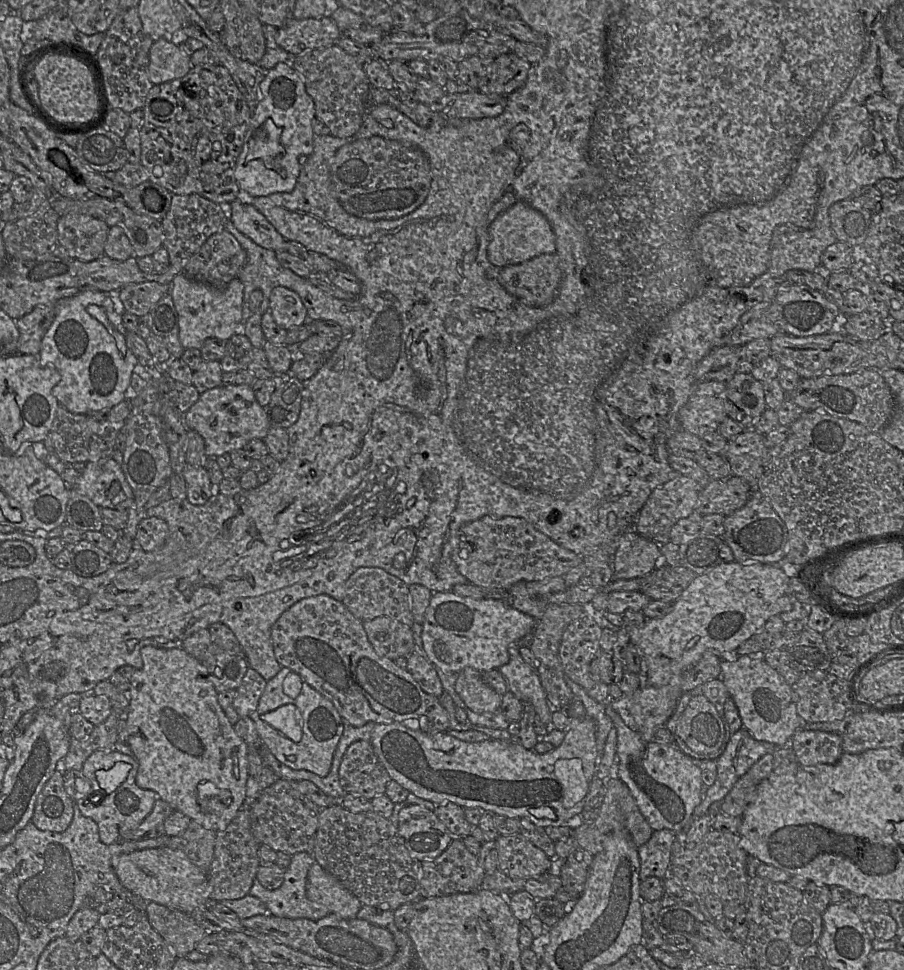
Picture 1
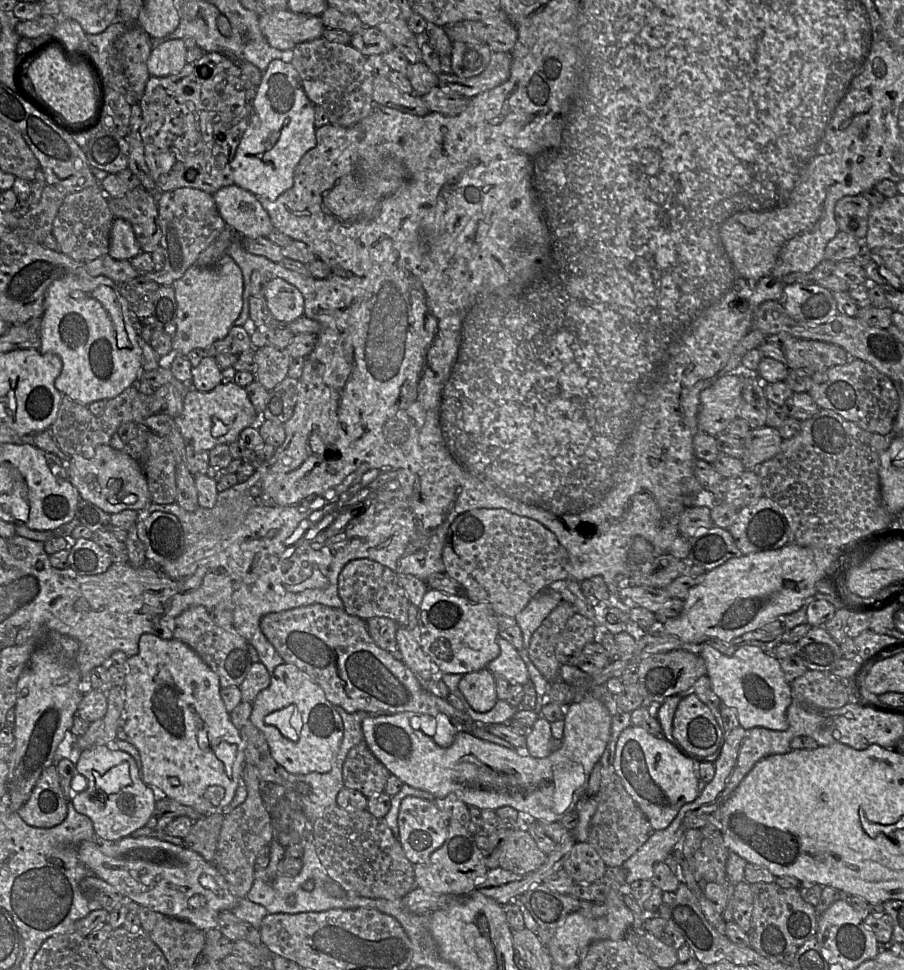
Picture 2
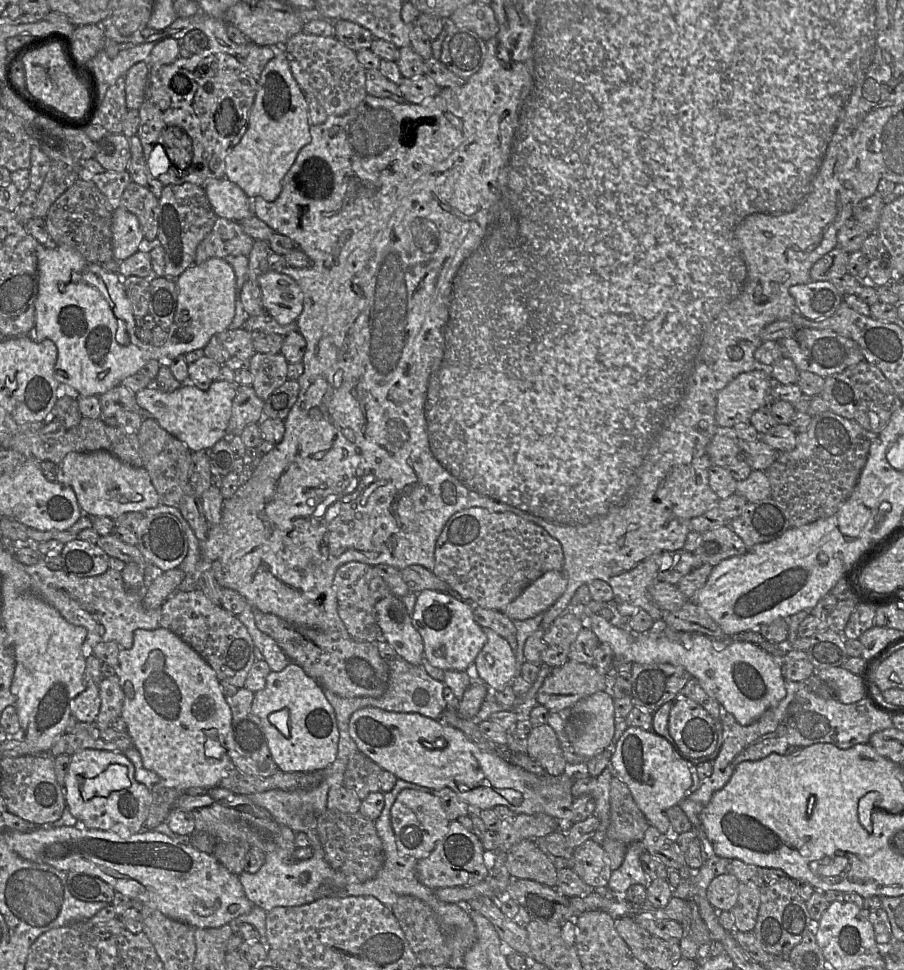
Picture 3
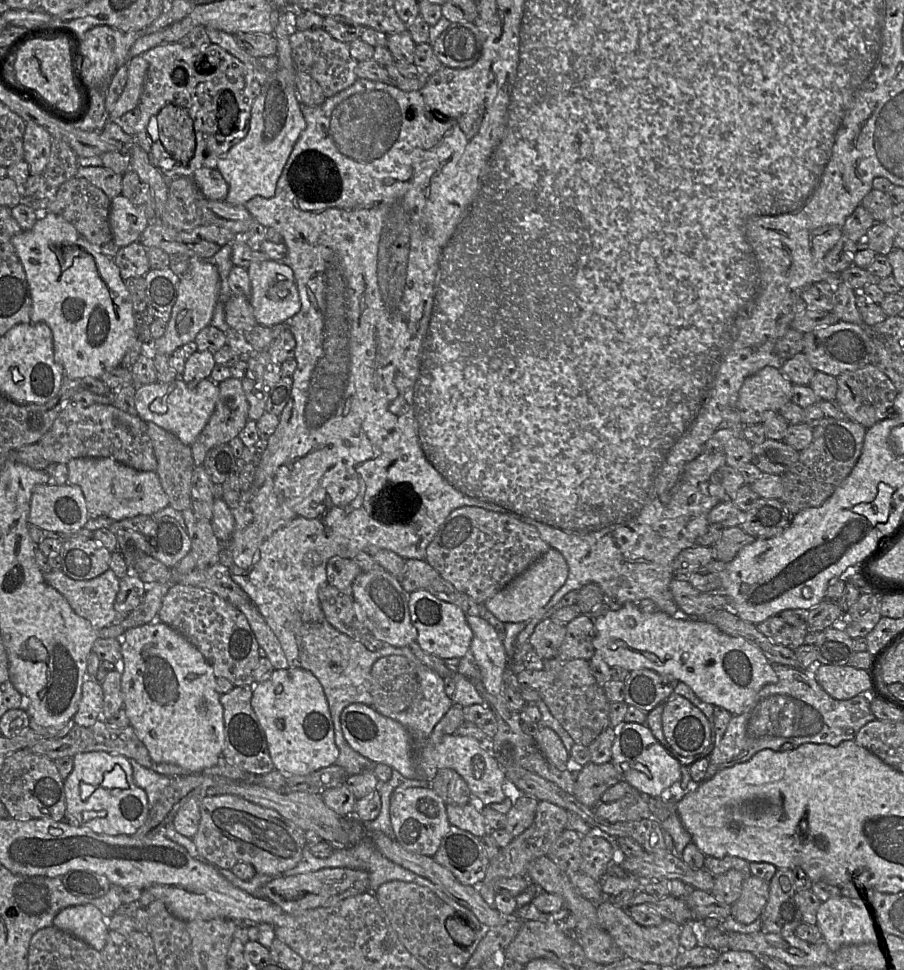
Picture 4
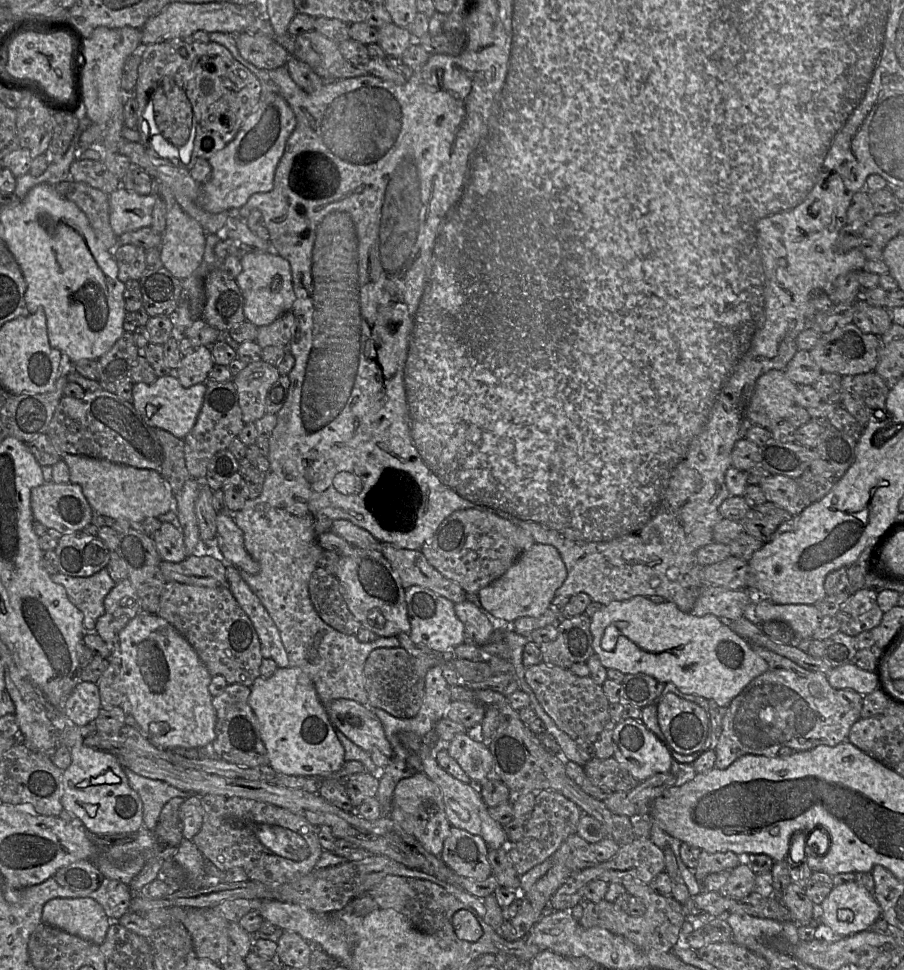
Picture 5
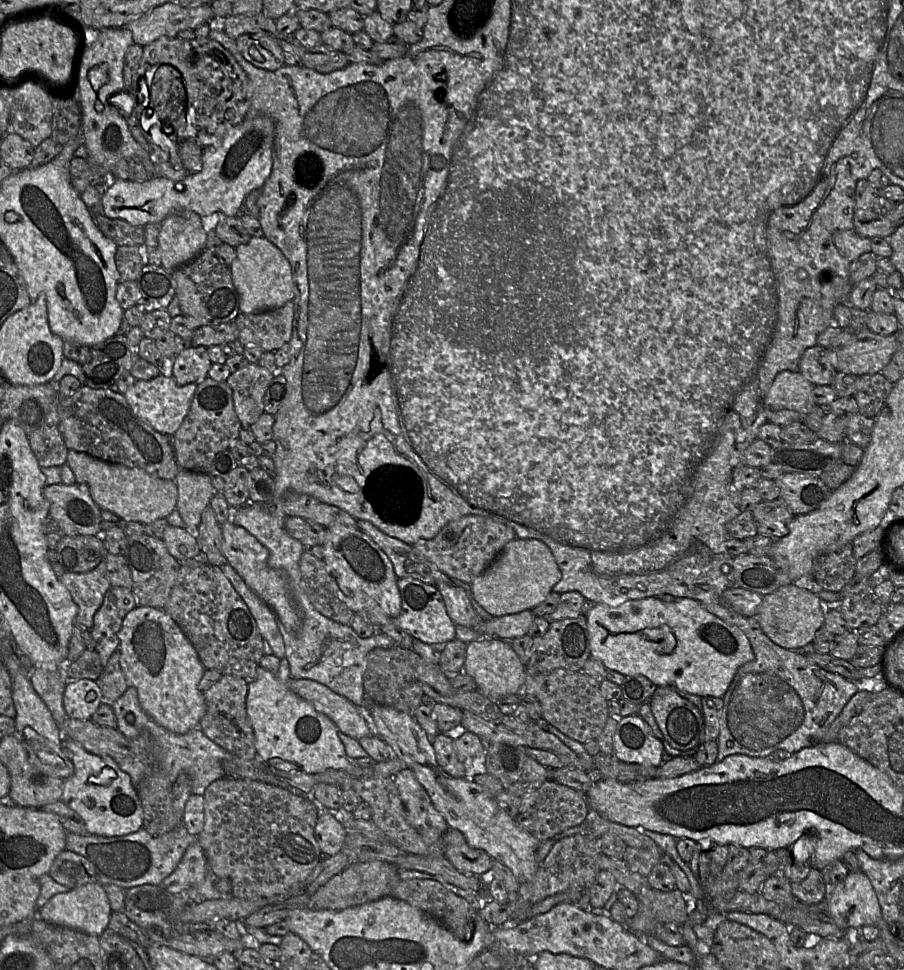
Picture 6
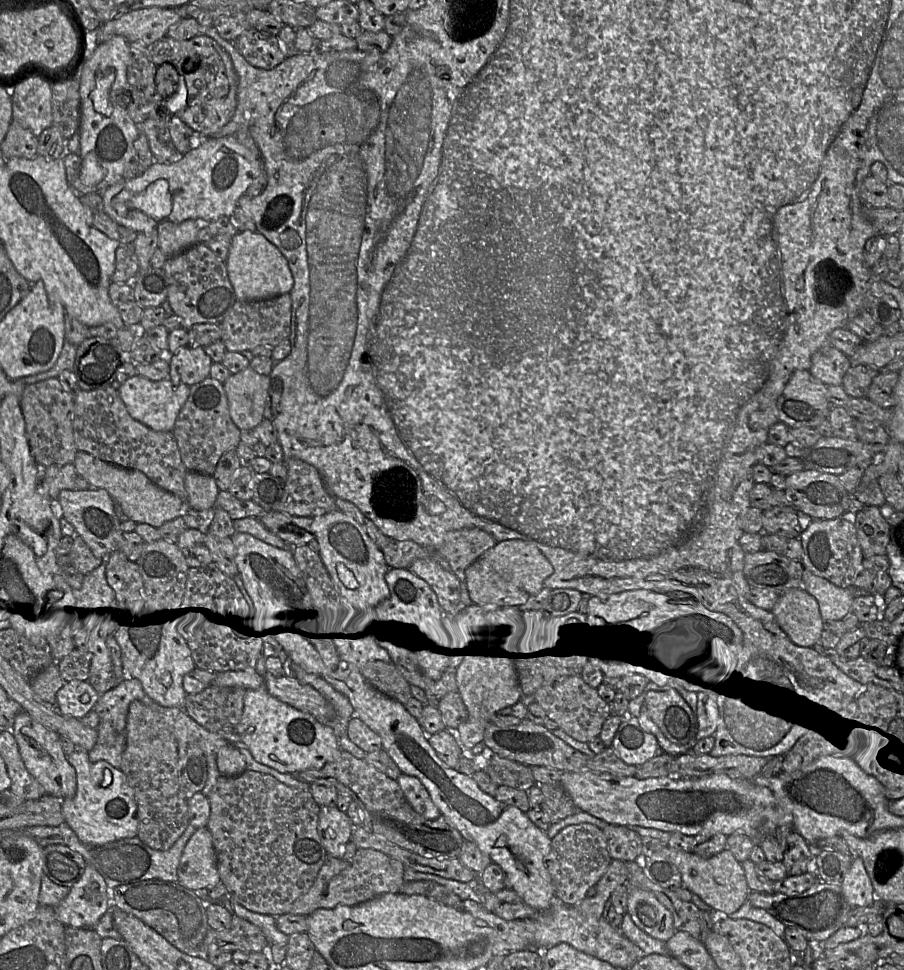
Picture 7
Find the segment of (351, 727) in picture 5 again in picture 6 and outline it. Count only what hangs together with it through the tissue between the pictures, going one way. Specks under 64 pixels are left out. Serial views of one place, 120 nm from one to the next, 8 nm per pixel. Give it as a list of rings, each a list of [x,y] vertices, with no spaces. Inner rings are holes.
[[[290,678],[288,687],[310,702],[316,711],[328,716],[346,735],[356,740],[372,735],[357,707],[327,686],[310,679]]]

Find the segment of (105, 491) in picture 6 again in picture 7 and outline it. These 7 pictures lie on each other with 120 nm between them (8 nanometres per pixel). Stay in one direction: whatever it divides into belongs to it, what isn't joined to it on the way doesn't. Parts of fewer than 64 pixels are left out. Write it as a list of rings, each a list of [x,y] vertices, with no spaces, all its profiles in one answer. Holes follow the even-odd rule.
[[[79,450],[73,464],[79,476],[83,477],[91,487],[106,490],[120,505],[125,515],[136,523],[146,523],[159,528],[163,523],[182,516],[187,507],[187,503],[184,503],[178,496],[158,487],[139,470],[115,466]]]

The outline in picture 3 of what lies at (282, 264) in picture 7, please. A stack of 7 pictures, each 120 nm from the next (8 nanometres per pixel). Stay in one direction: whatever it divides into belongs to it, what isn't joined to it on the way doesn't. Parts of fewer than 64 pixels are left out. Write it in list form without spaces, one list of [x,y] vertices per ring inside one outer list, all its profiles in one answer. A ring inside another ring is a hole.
[[[269,270],[259,276],[257,283],[265,312],[281,325],[295,322],[303,308],[303,294],[296,281]]]

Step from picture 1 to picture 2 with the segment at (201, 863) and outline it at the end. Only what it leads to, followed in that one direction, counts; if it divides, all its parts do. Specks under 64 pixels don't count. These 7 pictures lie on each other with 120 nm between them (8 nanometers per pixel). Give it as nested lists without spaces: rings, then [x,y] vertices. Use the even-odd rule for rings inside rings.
[[[223,813],[200,816],[183,838],[183,846],[199,853],[206,861],[213,862],[223,820]]]

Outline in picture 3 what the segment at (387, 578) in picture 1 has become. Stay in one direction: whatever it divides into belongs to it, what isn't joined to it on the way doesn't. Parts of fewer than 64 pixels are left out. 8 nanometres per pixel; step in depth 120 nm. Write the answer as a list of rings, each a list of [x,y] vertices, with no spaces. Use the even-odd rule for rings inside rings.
[[[351,561],[341,565],[333,585],[338,604],[373,613],[376,603],[391,594],[391,590],[374,566]]]

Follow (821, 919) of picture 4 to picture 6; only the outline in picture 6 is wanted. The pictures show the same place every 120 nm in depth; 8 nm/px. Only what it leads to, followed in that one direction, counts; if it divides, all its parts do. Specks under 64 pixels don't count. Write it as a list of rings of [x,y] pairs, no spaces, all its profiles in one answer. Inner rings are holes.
[[[863,871],[850,872],[843,882],[830,889],[824,903],[828,915],[843,930],[866,925],[875,925],[878,927],[878,922],[883,919],[877,895],[869,878]]]

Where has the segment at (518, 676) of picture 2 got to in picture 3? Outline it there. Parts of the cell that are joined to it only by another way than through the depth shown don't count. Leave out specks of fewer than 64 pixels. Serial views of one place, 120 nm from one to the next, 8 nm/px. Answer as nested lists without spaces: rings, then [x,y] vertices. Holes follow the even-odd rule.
[[[492,629],[483,630],[487,641],[474,662],[477,680],[491,691],[500,691],[518,675],[515,654],[504,637]]]

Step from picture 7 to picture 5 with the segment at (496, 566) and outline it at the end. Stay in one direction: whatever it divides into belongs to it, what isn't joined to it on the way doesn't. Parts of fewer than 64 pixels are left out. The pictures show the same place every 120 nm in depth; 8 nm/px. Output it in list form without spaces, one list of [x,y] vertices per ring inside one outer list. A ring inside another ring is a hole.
[[[534,543],[500,578],[482,588],[478,598],[492,616],[512,623],[518,618],[539,616],[548,610],[566,577],[567,569],[559,551],[552,545]]]

